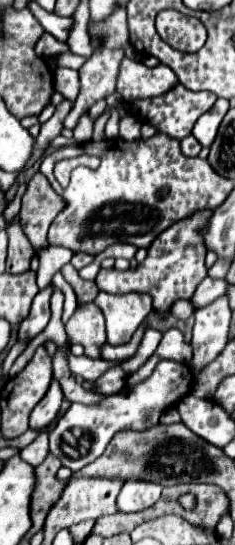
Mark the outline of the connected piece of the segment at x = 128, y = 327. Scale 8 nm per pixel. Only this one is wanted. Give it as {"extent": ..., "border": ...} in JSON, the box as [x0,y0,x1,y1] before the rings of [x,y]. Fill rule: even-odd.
{"extent":[95,292,153,344],"border":[[[99,292],[95,304],[101,308],[107,320],[107,342],[127,344],[139,324],[153,310],[153,300],[149,294],[127,292],[127,294],[107,294]]]}

